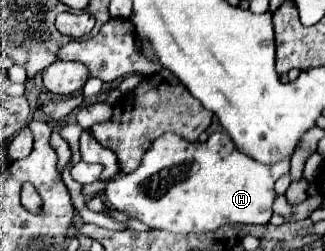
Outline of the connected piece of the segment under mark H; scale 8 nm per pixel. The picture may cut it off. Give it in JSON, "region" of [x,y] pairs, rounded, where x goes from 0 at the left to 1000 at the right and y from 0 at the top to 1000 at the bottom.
{"region":[[[686,518],[658,526],[634,566],[578,566],[517,526],[468,566],[418,685],[369,693],[326,741],[326,797],[455,908],[535,932],[665,924],[695,892],[818,892],[849,781],[843,725],[886,669],[886,637],[818,661],[738,614]]]}

